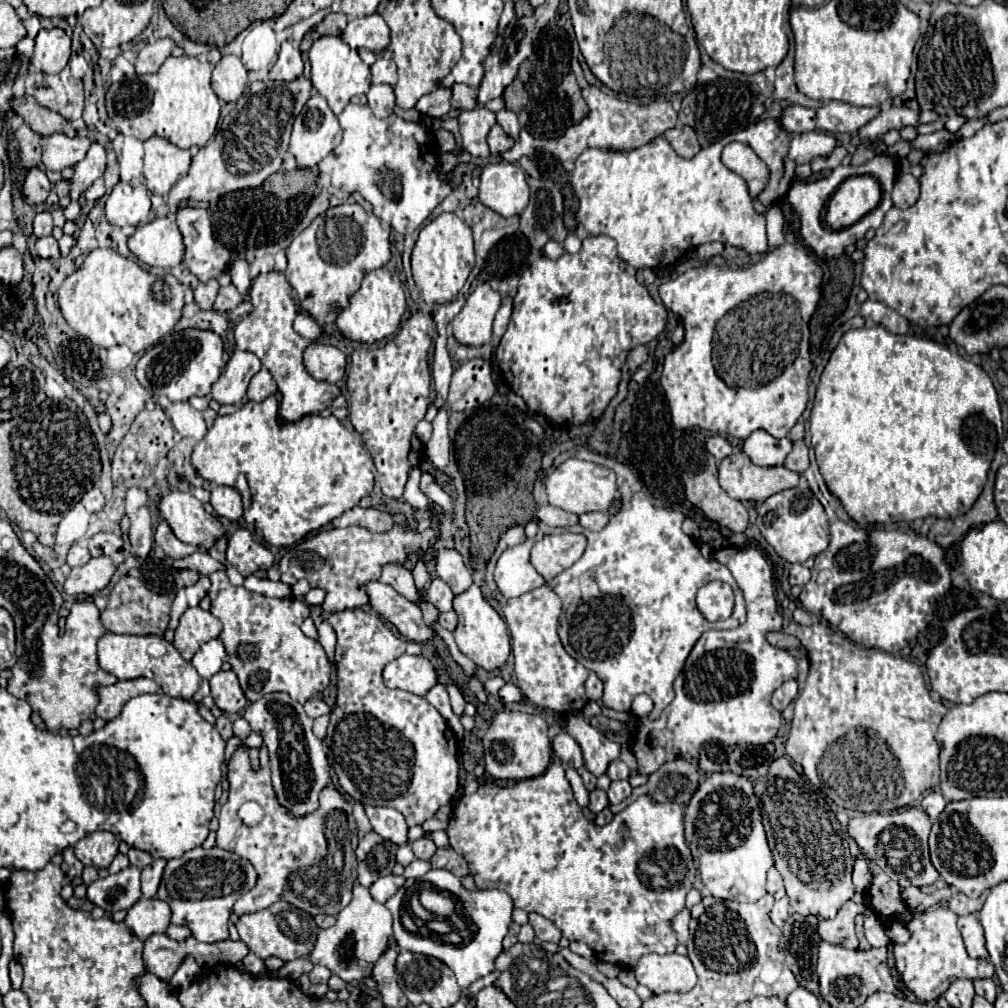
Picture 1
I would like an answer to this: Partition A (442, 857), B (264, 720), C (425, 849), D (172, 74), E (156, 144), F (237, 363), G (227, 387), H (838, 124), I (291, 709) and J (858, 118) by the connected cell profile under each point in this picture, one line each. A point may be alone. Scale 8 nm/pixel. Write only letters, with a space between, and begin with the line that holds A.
A
B I
C
D
E
F G
H J

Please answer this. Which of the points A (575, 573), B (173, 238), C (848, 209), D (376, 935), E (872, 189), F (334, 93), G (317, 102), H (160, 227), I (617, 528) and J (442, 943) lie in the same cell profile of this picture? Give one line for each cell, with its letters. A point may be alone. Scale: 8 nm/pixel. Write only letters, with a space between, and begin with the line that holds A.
A I
B H
C E
D
F
G
J

